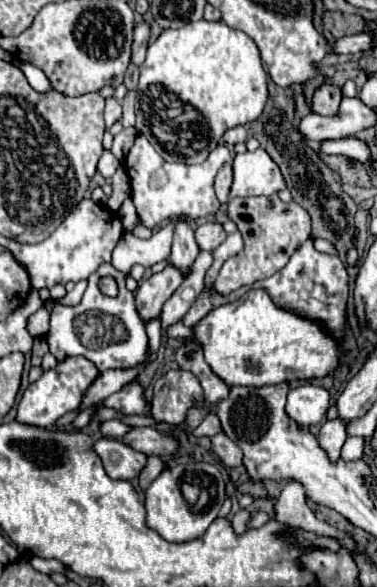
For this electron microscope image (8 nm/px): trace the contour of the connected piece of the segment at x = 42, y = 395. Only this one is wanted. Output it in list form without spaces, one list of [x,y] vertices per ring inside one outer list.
[[[70,356],[58,362],[56,368],[46,370],[36,382],[32,382],[26,392],[22,394],[22,400],[18,404],[18,416],[16,420],[22,424],[32,424],[40,428],[50,428],[60,416],[64,416],[70,410],[76,410],[86,396],[86,390],[90,384],[100,376],[100,370],[94,362],[90,362],[84,356]]]

